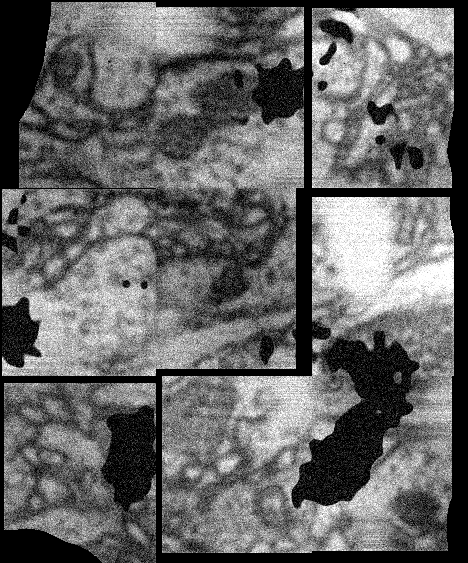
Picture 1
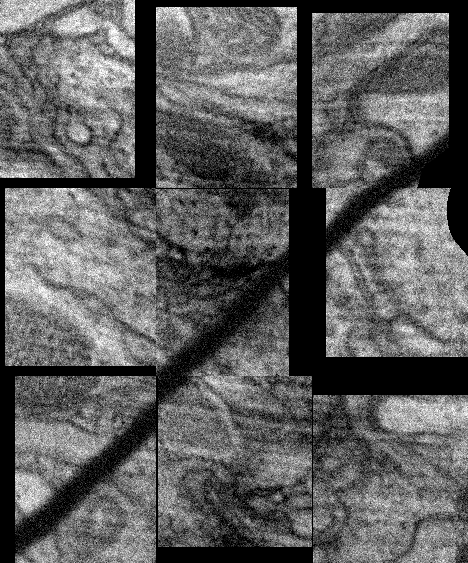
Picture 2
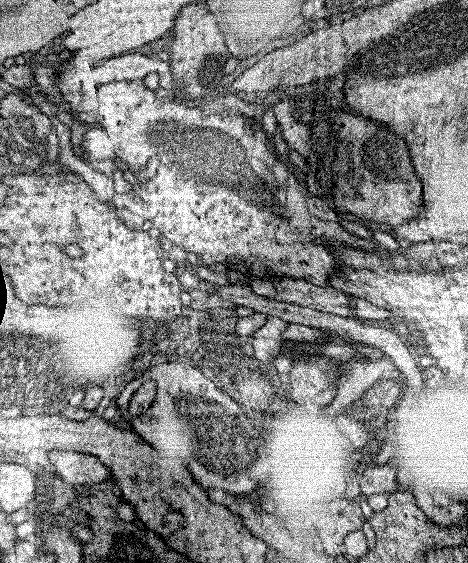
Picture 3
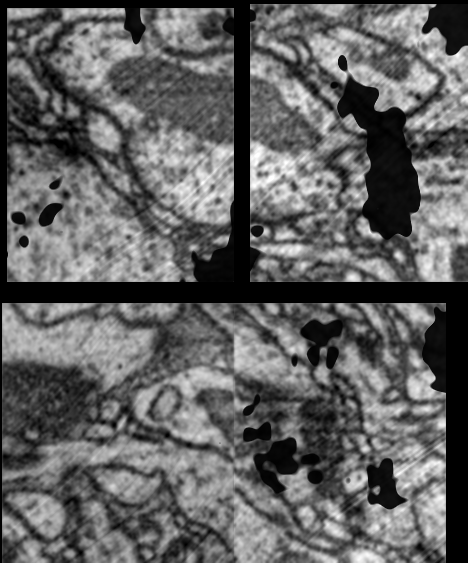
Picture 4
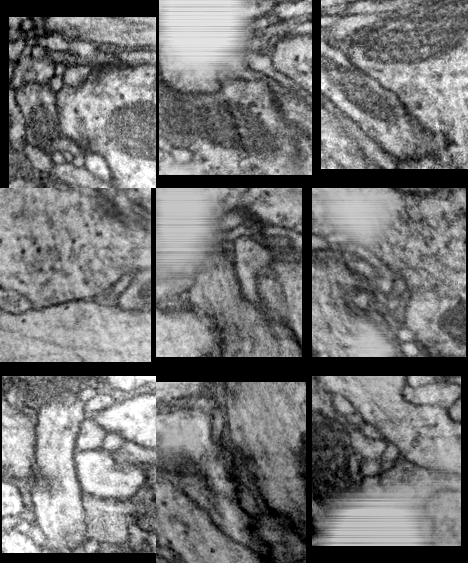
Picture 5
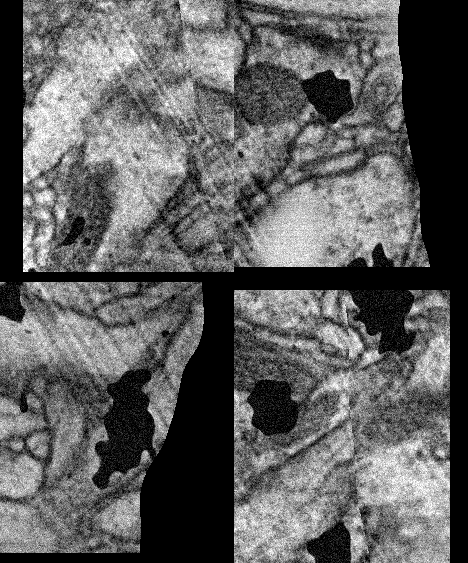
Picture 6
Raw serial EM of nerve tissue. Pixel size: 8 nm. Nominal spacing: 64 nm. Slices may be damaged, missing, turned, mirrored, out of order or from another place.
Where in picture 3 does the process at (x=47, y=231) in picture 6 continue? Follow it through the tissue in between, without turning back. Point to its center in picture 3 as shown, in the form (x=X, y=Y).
(x=355, y=546)

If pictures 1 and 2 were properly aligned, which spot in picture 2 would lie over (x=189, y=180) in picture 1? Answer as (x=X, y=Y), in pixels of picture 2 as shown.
(x=229, y=237)

